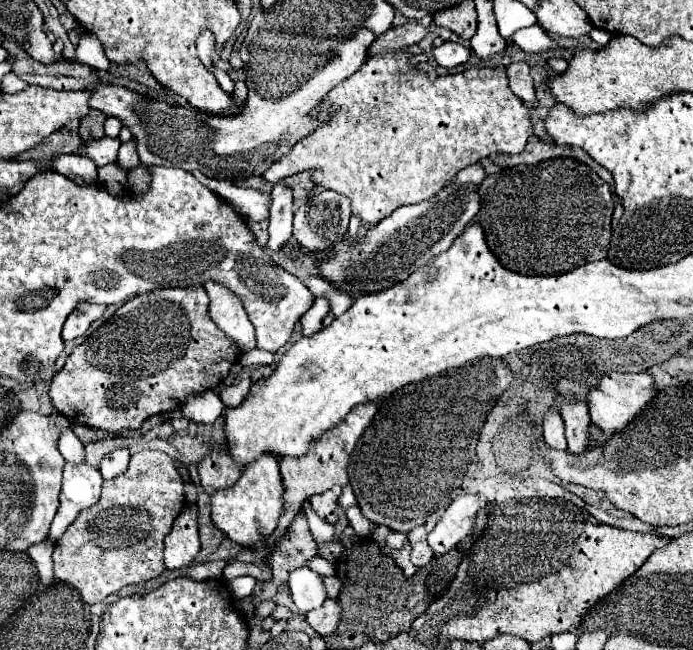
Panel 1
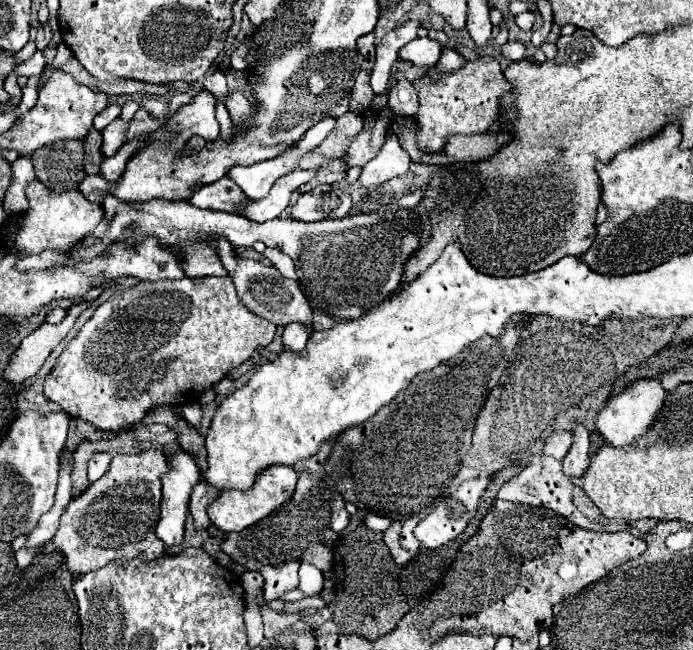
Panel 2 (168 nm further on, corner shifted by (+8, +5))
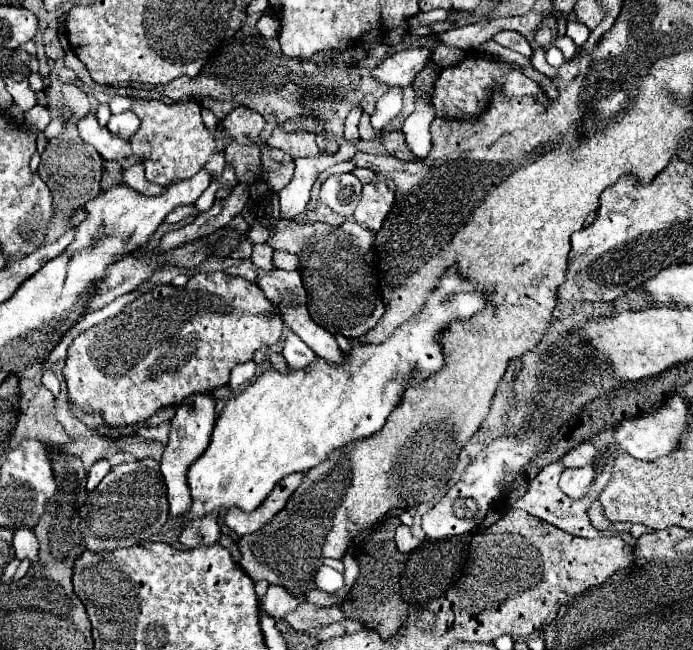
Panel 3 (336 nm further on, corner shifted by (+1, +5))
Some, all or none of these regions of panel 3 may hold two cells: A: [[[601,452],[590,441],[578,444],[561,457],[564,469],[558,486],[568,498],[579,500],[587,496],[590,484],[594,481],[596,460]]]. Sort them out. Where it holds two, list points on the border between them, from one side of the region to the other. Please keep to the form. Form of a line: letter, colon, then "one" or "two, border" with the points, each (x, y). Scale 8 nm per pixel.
A: two, border (594, 466), (589, 464), (575, 468), (564, 468)

